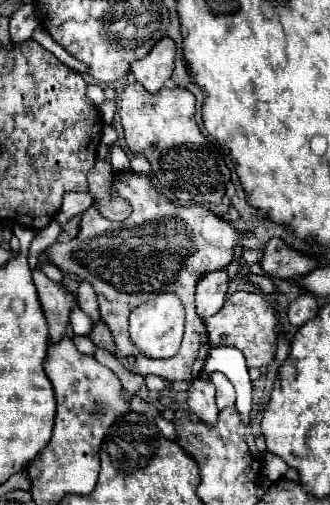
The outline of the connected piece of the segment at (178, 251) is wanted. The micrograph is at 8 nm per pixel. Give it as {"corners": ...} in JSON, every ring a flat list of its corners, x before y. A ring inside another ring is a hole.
{"corners":[[127,172,127,174,119,174,115,176,115,190,127,198,133,206,133,214,123,220,123,222,109,222,107,218,103,218,95,206,91,206,83,218,81,218,81,230,77,234,77,238,73,238,67,244,51,244,45,250,45,256,51,264,55,264,59,270,63,272,71,272,77,274,81,280,87,280,95,292,97,292,97,300,99,300,99,310,101,310,101,320,111,328,113,332,113,340,115,340,115,358,127,368,127,356,135,358,135,364,131,364,131,368,127,368,133,374,155,374,161,376,165,380,185,380,191,382,195,378,199,378,201,370,203,370,203,362,205,356,209,352,209,340,207,340,207,330,203,320,197,316,195,312,195,286,197,282,213,272,213,270,223,270,231,260,233,260,233,244,241,242,243,232,235,230,233,224,221,220,217,214,213,214,211,210,203,208,203,206,179,206,175,202,171,202,169,198,165,198,163,194,159,194,147,176,135,174,135,172],[157,292,175,292,185,310,187,310,187,322,185,322,185,336,181,342,179,352,173,358,167,360,151,360,147,358,143,352,140,352,135,344,131,342,129,334,127,334,127,320,129,314,135,306,139,306,141,302,147,302,149,298,153,298]]}

